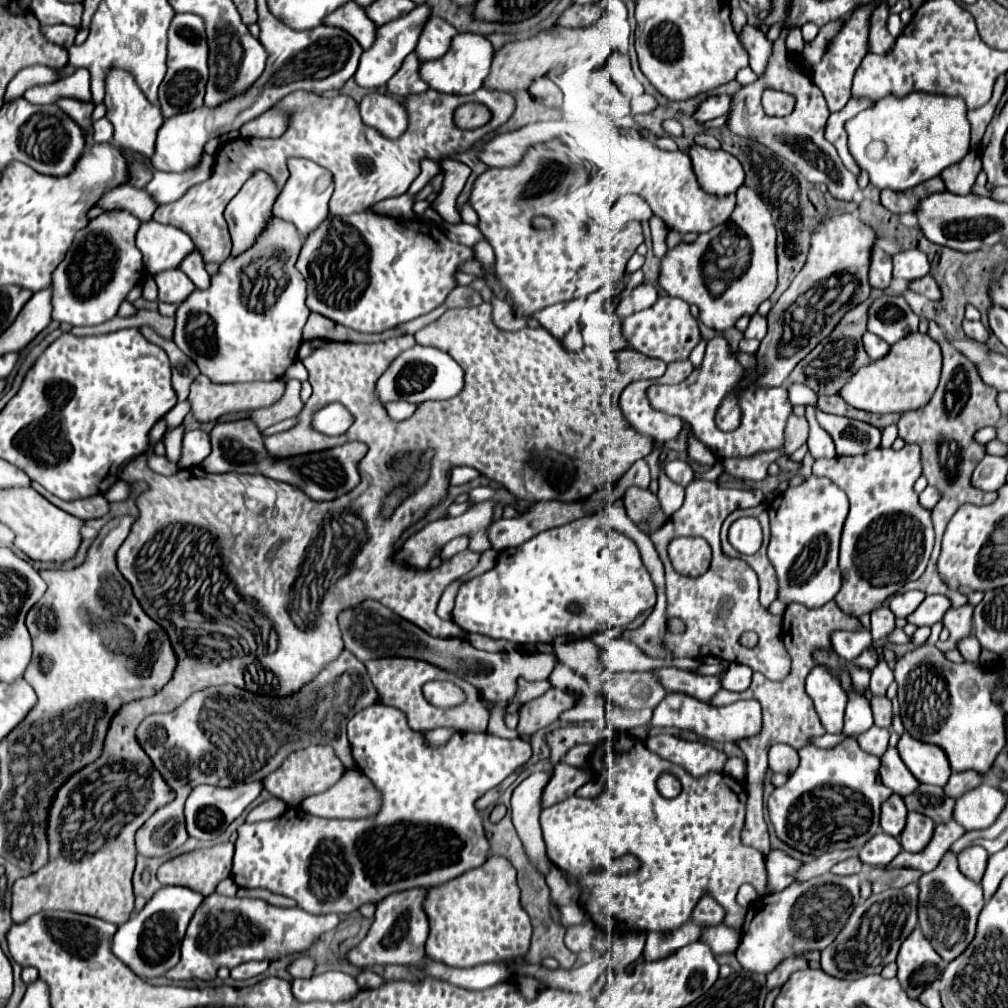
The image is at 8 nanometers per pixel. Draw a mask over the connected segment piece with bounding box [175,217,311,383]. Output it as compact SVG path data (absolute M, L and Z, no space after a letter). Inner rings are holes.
M271 217L253 247L237 257L227 257L217 275L211 277L211 287L205 291L195 289L177 307L175 343L213 383L281 379L285 369L295 361L303 339L301 329L311 313L305 305L307 283L295 267L301 245L303 237L295 227L291 227L291 223ZM263 251L287 251L287 287L271 305L271 311L255 313L243 307L243 299L239 299L239 267L243 267L243 263L251 263L255 255L263 255Z

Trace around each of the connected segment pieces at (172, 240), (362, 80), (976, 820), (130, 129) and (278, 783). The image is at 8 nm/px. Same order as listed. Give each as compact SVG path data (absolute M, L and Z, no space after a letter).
M157 221L143 223L135 239L139 251L143 253L145 271L151 275L165 269L177 269L183 257L195 249L187 233Z
M417 5L411 13L399 17L399 19L395 19L391 23L385 23L381 27L377 27L377 35L375 35L373 45L369 49L365 49L363 55L361 55L361 59L359 59L355 81L361 87L371 87L371 89L385 87L387 79L391 79L391 75L395 75L395 69L399 67L399 63L403 63L403 59L411 51L415 51L421 27L423 27L423 23L427 21L429 15L431 15L431 11L429 11L427 5Z
M987 783L977 785L973 791L955 799L953 821L957 821L965 831L981 831L995 823L999 811L1003 811L1007 795Z
M117 67L109 69L105 75L105 89L107 91L105 91L103 105L107 109L105 117L113 125L113 141L123 149L131 149L145 157L151 157L155 151L155 135L163 125L161 109L147 101L143 91L139 91L139 85L131 77L131 73L125 69L117 69Z
M307 747L305 751L291 753L277 771L273 771L271 775L267 775L263 779L263 783L271 795L283 799L287 805L299 807L301 801L305 797L309 797L311 793L321 793L321 791L329 789L331 785L335 785L339 781L339 777L343 775L343 771L345 771L343 763L339 763L339 759L331 747Z

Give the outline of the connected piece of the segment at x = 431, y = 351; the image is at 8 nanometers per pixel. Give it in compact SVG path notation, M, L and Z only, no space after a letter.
M413 345L409 351L403 351L393 359L387 371L379 377L379 399L381 403L389 401L409 401L409 403L425 403L437 399L451 399L463 389L463 369L437 347Z

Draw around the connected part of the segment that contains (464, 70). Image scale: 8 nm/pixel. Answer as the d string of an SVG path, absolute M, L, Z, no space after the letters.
M457 33L451 39L451 47L443 57L423 61L419 65L419 77L429 85L429 89L435 89L439 93L469 95L473 91L481 89L483 79L487 77L487 71L491 67L491 57L493 57L493 45L483 35Z

